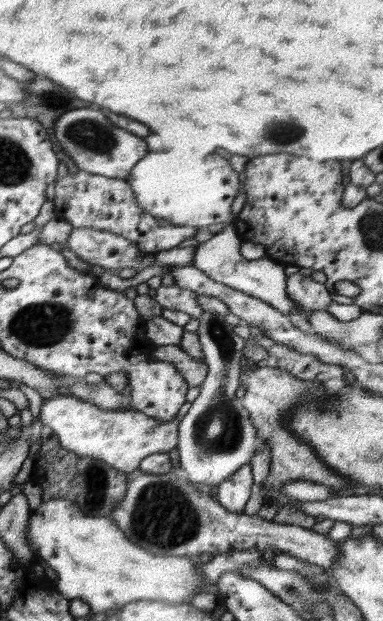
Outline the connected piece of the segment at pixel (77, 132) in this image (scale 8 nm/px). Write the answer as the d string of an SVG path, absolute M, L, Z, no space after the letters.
M93 108L69 110L59 116L53 128L65 153L74 160L79 169L89 173L126 179L132 168L148 152L143 138L113 126L99 110L93 110Z

